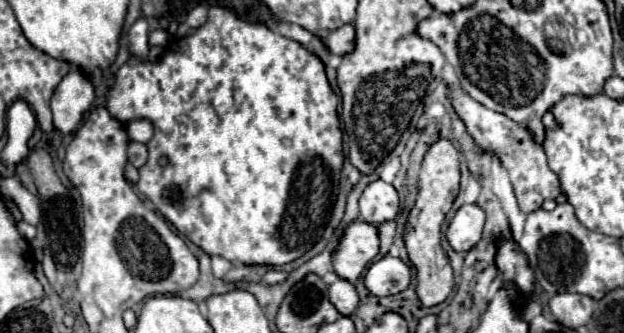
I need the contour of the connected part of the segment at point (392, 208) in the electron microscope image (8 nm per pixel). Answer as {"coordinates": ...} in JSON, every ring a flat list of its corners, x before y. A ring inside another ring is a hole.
{"coordinates":[[384,180,370,182,360,198,360,218,370,224,382,224,398,214,398,192]]}

